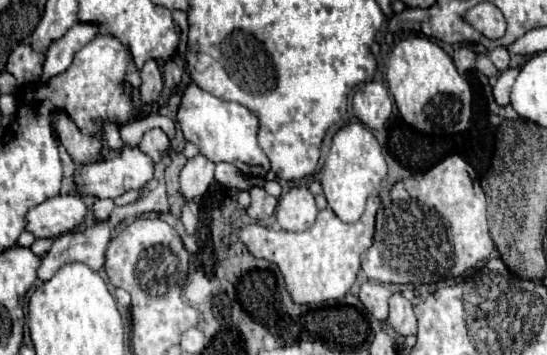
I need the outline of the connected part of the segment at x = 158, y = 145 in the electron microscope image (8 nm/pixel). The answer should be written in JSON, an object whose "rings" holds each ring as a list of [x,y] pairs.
{"rings":[[[155,127],[155,129],[149,129],[149,131],[143,135],[143,139],[141,139],[141,143],[139,143],[139,149],[141,149],[143,153],[151,155],[151,159],[157,163],[159,157],[163,155],[163,151],[165,151],[169,145],[171,145],[169,137],[167,137],[159,127]]]}

